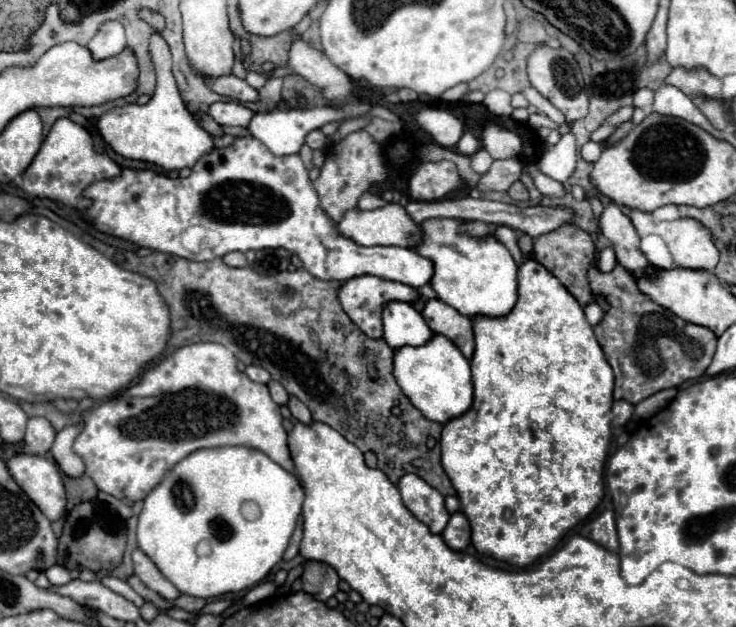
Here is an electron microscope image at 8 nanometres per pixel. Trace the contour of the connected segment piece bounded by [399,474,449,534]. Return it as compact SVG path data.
M407 474L399 480L399 492L409 512L429 526L433 534L441 534L449 522L449 512L443 504L443 496L415 474Z

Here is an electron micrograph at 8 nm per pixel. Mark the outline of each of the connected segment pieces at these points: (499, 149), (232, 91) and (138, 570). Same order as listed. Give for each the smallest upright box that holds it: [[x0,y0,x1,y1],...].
[[483,124,521,160],[205,74,259,102],[133,550,181,602]]

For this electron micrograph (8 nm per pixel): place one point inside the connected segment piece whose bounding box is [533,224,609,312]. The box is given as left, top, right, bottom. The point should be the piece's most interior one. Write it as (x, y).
(567, 252)

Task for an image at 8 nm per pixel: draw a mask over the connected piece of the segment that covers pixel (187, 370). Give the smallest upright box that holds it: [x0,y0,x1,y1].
[73,342,293,502]

